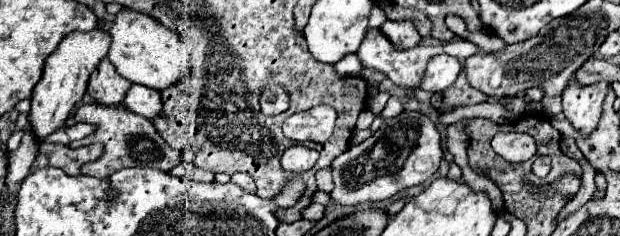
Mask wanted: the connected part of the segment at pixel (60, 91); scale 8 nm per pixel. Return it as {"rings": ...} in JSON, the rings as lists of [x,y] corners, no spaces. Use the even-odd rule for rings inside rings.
{"rings":[[[98,20],[96,30],[66,34],[60,46],[46,58],[44,74],[32,92],[32,110],[28,116],[32,130],[40,140],[44,140],[50,132],[58,130],[66,122],[68,114],[74,110],[78,100],[82,100],[88,78],[100,64],[100,60],[108,54],[108,48],[110,48],[110,34],[104,32],[104,20]]]}

